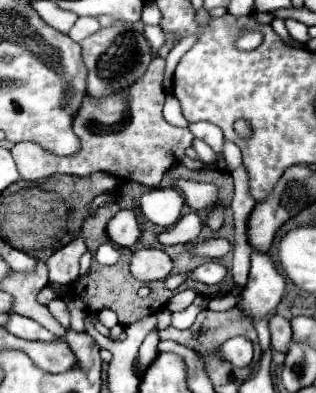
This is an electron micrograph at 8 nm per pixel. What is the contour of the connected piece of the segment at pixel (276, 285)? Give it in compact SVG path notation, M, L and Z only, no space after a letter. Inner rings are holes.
M252 252L252 268L248 284L244 286L238 308L246 318L260 318L266 316L270 310L274 310L284 294L286 278L278 272L276 262L270 254Z

